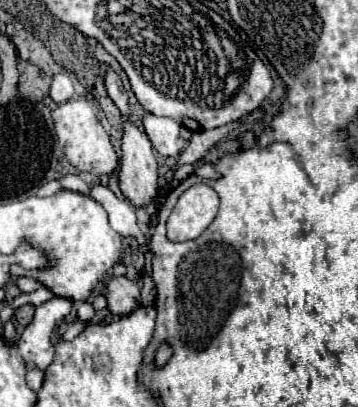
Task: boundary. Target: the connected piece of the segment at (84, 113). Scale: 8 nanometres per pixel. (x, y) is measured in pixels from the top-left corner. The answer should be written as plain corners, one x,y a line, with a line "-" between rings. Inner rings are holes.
71,99
63,105
59,105
53,113
55,131
59,137
59,143
65,151
67,161
77,167
79,171
87,171
93,175
111,175
117,167
117,155
113,151
113,145
109,141
109,135
101,127
101,121
97,117
97,107
87,99

